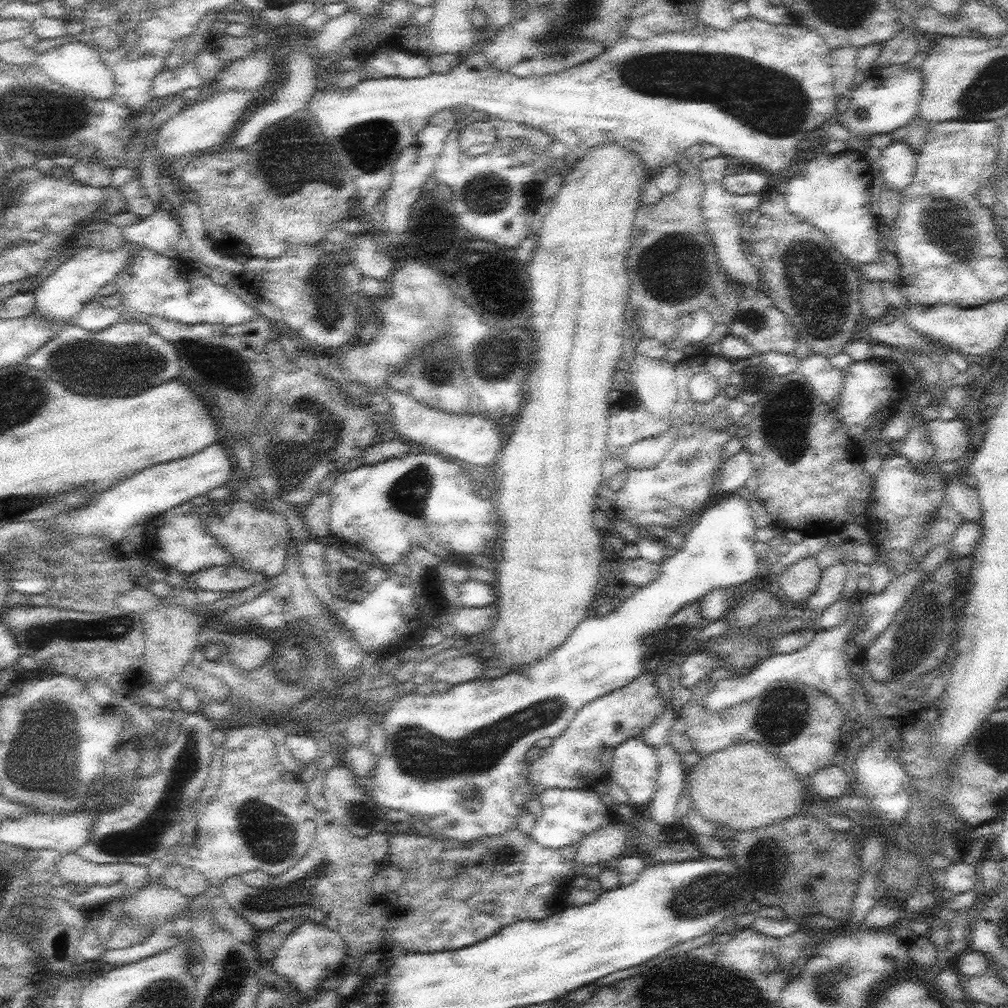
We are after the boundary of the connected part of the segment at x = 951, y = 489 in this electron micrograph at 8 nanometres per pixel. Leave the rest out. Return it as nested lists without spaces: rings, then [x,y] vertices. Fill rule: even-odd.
[[[946,478],[950,484],[945,488],[945,499],[964,516],[966,522],[982,520],[982,504],[975,487],[970,487],[962,478]]]

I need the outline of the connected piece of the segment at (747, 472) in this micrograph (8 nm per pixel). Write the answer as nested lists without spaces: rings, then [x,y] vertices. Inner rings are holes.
[[[743,449],[725,460],[717,482],[718,492],[733,493],[745,486],[746,481],[754,476],[756,470],[752,456],[752,453]]]

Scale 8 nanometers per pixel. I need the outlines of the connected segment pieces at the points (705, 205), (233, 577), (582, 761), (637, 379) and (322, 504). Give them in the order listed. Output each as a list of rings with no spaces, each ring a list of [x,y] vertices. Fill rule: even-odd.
[[[724,155],[705,160],[699,164],[701,177],[705,186],[702,199],[702,216],[706,223],[707,234],[711,238],[716,249],[717,263],[735,284],[741,284],[744,294],[759,292],[762,290],[761,275],[759,269],[752,265],[744,255],[743,240],[740,238],[740,228],[748,220],[747,214],[754,208],[758,208],[761,201],[761,193],[756,194],[732,194],[725,189],[722,180],[726,176],[728,160]]]
[[[234,564],[211,567],[202,570],[202,572],[196,572],[196,574],[187,574],[188,581],[194,583],[198,590],[226,594],[240,592],[262,582],[262,580],[269,579],[260,573],[237,568]]]
[[[640,674],[625,687],[613,690],[582,707],[566,731],[553,738],[550,746],[543,748],[540,757],[531,762],[529,781],[536,792],[549,788],[574,790],[594,788],[598,782],[610,777],[615,748],[630,738],[641,737],[661,716],[666,700],[656,686],[656,674]]]
[[[636,354],[630,361],[630,379],[635,386],[634,394],[641,400],[651,416],[666,419],[676,402],[676,374],[674,363],[664,358],[646,358]]]
[[[320,494],[308,504],[306,512],[303,512],[301,516],[313,538],[328,542],[331,536],[329,531],[331,514],[330,494]]]

